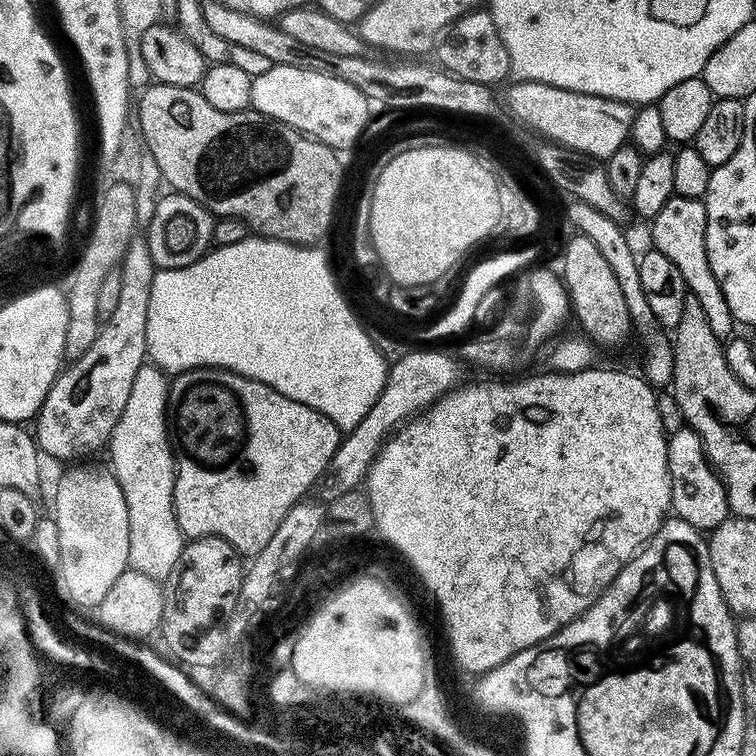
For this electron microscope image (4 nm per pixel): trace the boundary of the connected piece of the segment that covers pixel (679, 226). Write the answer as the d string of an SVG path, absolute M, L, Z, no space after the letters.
M674 194L662 206L662 210L658 210L658 214L651 217L650 224L651 247L666 254L666 258L670 258L674 266L678 266L690 295L698 298L698 303L710 322L710 330L714 330L720 341L727 341L733 335L734 321L730 314L730 306L726 306L722 286L718 286L718 278L714 278L714 270L710 270L710 262L706 258L706 206L703 199L695 200Z

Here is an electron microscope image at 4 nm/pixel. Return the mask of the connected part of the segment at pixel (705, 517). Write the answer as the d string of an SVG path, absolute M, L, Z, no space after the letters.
M690 427L668 436L668 473L672 487L672 507L675 519L690 522L697 529L708 532L730 516L728 490L720 473L708 463L704 443L698 433Z

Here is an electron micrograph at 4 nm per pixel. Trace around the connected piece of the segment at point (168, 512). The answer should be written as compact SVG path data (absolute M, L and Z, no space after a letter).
M145 366L138 370L138 374L134 374L134 386L130 390L130 398L126 402L126 410L122 410L122 418L118 418L118 422L112 431L110 441L110 449L112 448L112 462L110 469L116 476L119 486L122 488L122 494L125 495L126 508L129 511L129 560L128 563L133 569L142 574L146 574L150 578L154 578L157 582L163 581L174 570L174 562L178 562L178 554L183 550L186 543L186 537L181 532L178 522L176 521L176 511L174 510L174 482L176 481L176 461L174 459L174 444L170 439L170 420L166 413L169 411L168 406L168 390L170 384L166 379L165 373L155 366Z

